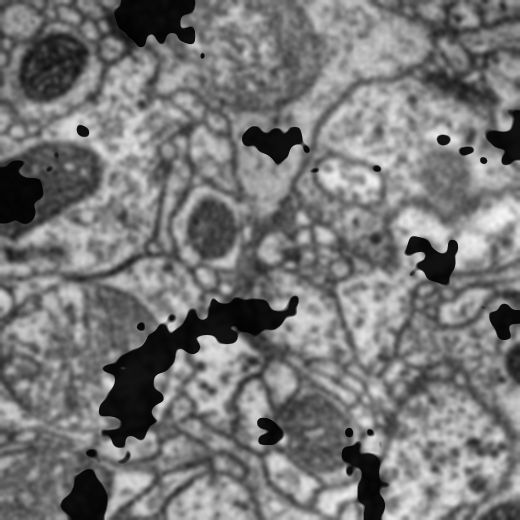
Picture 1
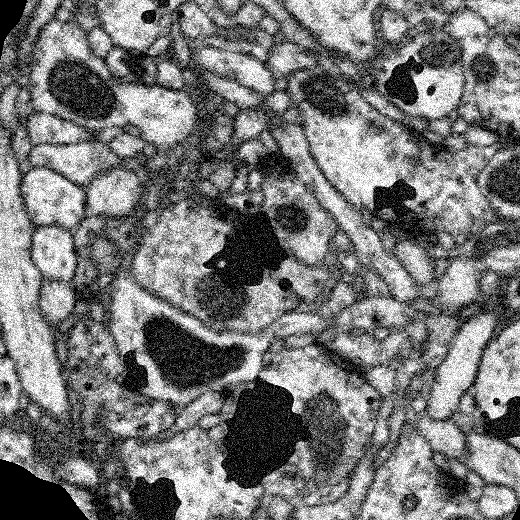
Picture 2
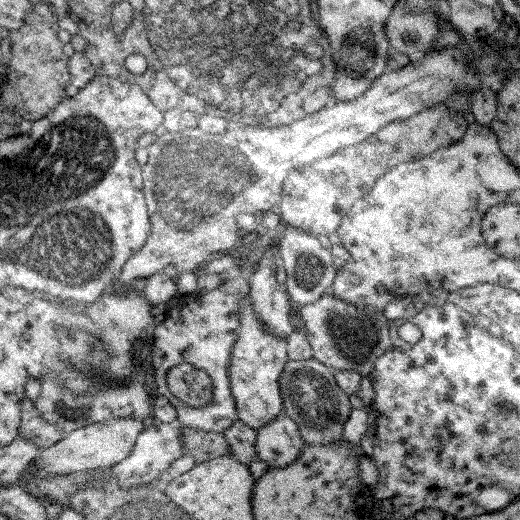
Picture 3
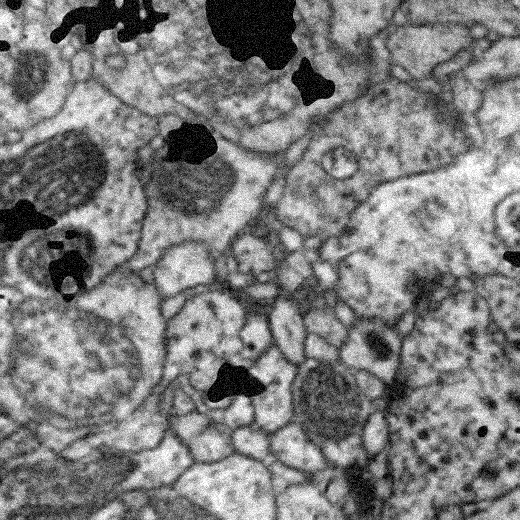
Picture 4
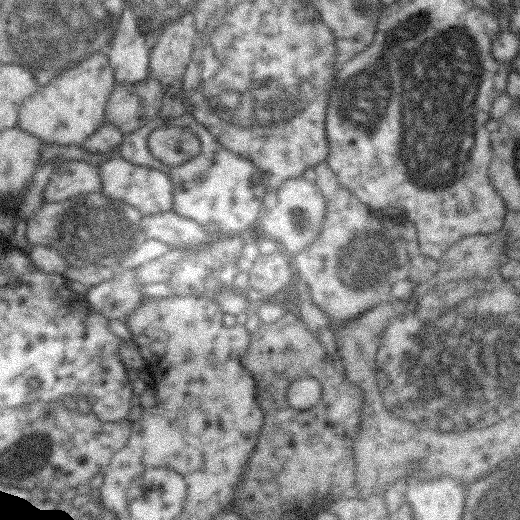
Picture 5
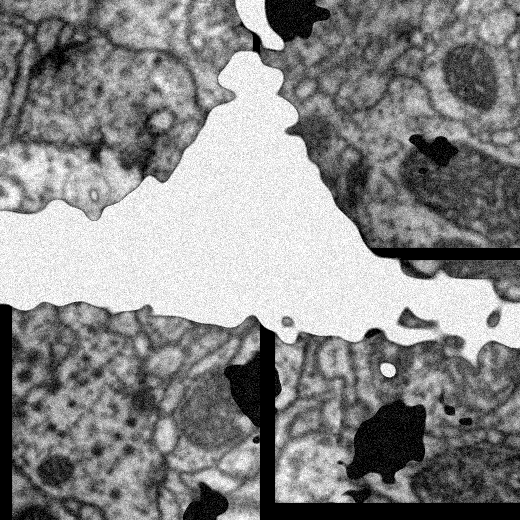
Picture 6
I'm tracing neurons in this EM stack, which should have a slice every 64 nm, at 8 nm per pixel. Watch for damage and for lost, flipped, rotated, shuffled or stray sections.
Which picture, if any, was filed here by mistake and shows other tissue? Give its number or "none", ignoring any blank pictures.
2

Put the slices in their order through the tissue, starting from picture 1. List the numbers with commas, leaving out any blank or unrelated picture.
1, 6, 5, 4, 3

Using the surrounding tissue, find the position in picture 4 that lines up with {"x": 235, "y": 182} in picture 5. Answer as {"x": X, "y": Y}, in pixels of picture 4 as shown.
{"x": 193, "y": 330}

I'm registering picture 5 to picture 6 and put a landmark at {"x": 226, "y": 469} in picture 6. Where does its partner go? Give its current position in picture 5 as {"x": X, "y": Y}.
{"x": 45, "y": 190}

